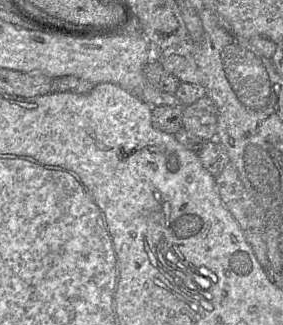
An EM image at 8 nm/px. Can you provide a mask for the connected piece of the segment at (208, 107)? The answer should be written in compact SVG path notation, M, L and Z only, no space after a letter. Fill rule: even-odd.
M203 95L193 104L185 106L182 113L182 128L204 141L214 140L217 130L217 108L214 102Z

